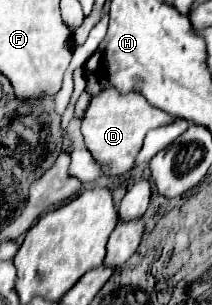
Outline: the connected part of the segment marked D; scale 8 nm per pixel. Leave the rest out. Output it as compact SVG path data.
M109 86L107 90L101 90L97 96L93 96L81 124L81 134L85 138L87 150L91 152L93 160L101 166L103 174L123 176L133 170L145 134L169 122L173 122L173 116L163 110L157 110L155 106L149 106L149 102L145 102L145 98L139 92L119 94L117 88Z

